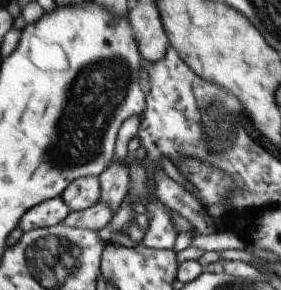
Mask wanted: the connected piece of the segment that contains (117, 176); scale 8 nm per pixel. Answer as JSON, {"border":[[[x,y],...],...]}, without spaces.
{"border":[[[127,162],[112,163],[102,174],[99,174],[100,180],[100,201],[104,202],[112,212],[118,212],[122,200],[127,195],[130,184],[130,170]]]}

